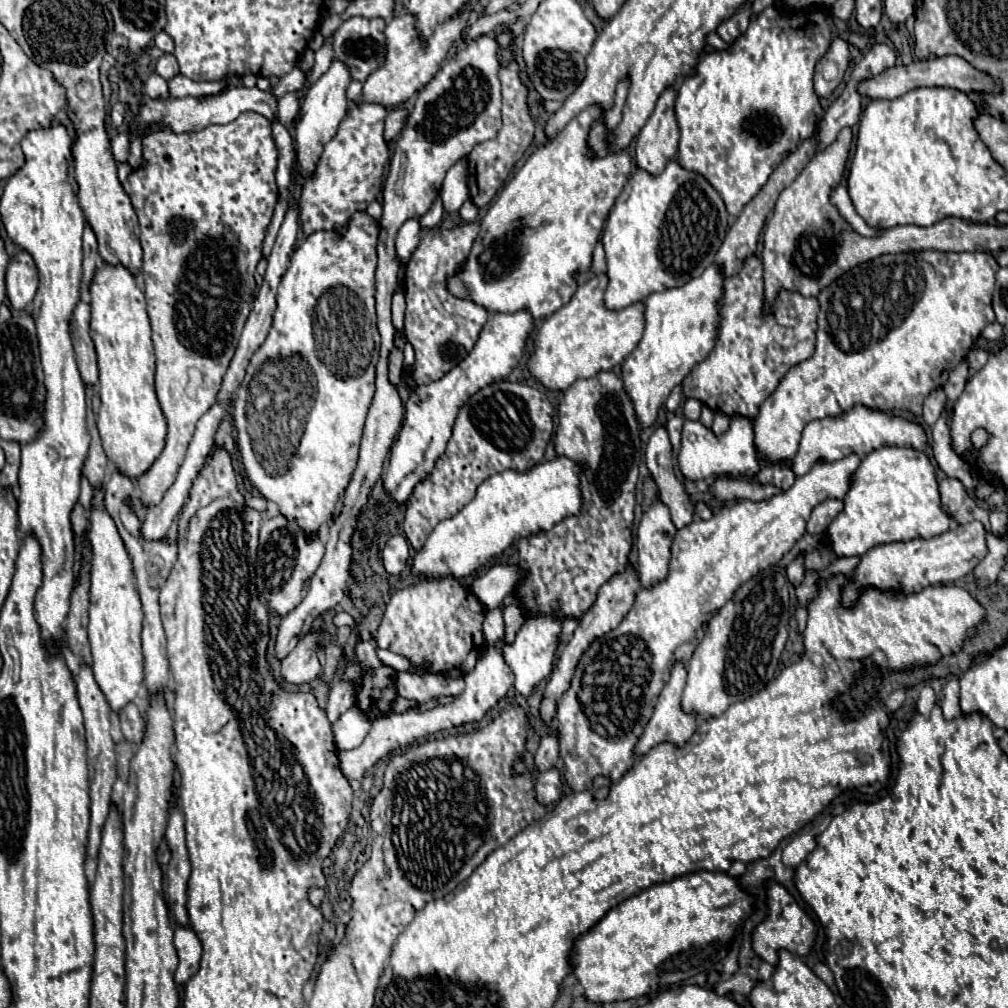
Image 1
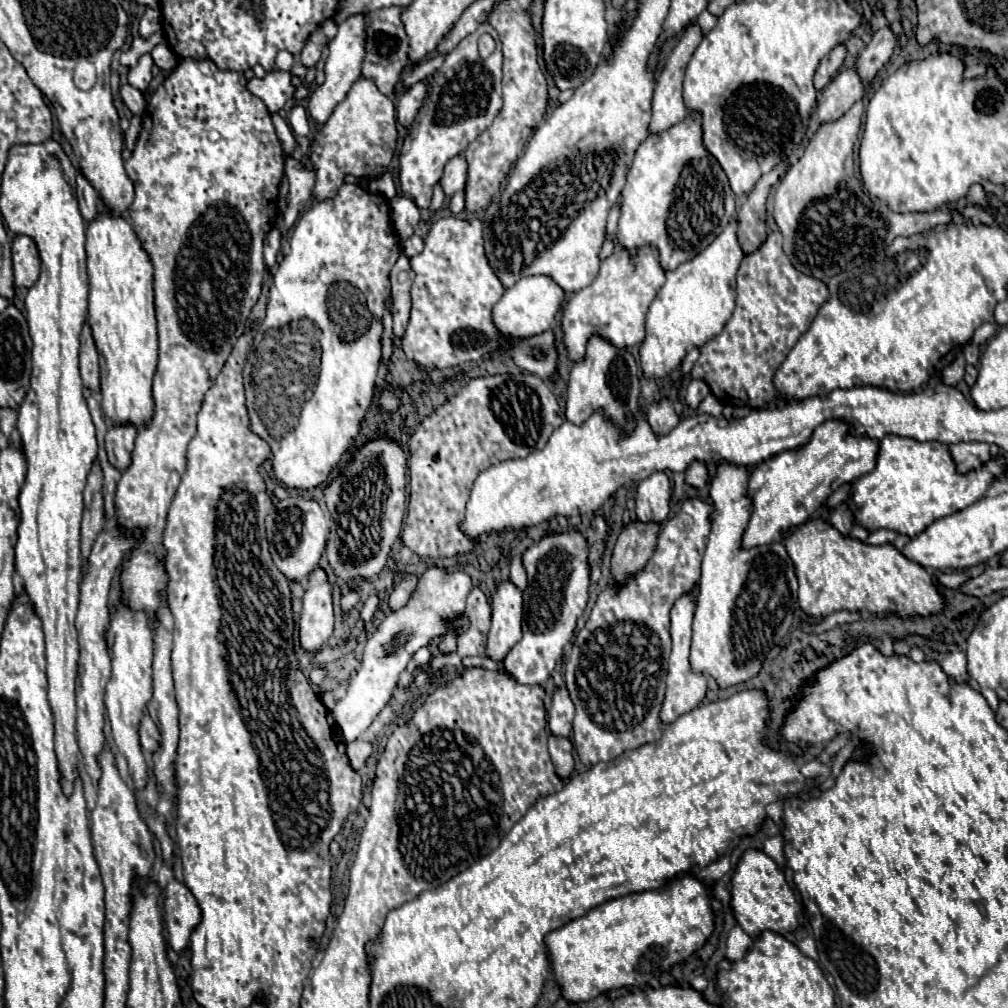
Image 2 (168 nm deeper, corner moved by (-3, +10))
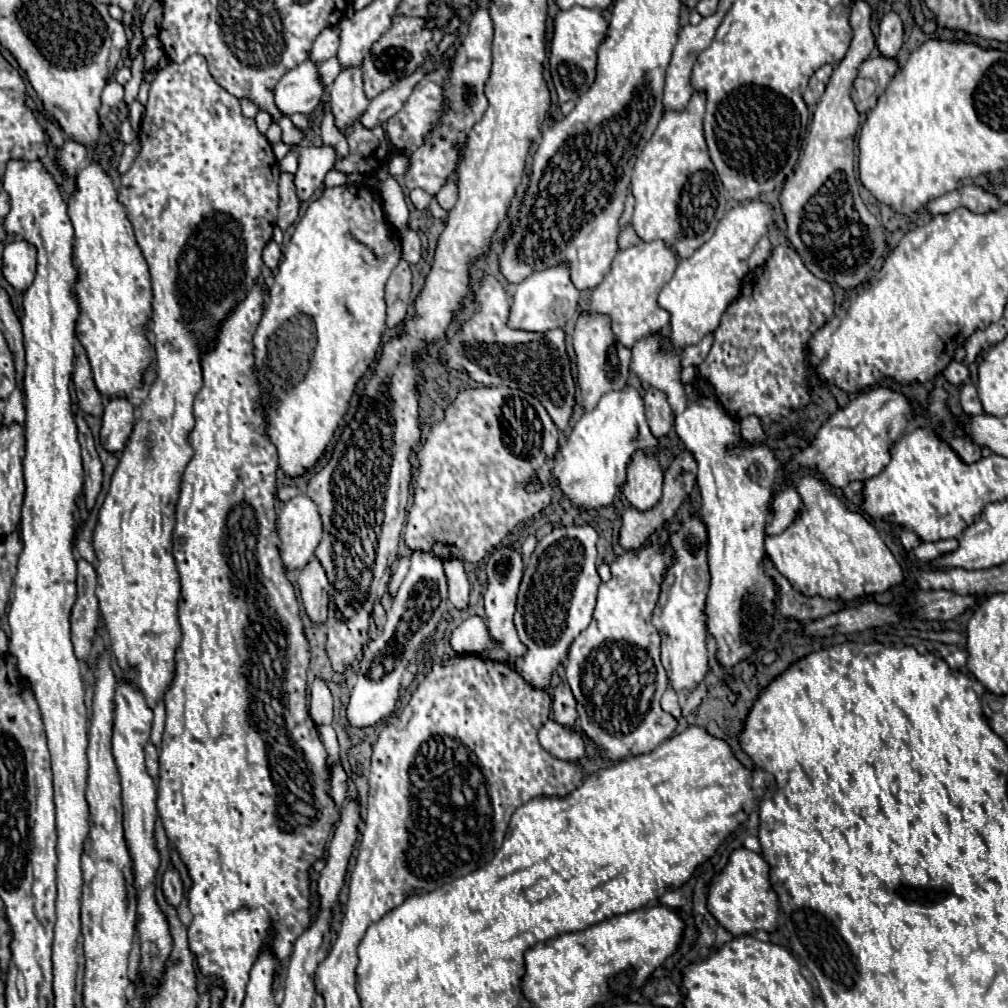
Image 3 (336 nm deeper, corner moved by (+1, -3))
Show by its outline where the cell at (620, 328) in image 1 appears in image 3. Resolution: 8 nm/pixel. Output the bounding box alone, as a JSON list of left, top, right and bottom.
[588,240,678,346]

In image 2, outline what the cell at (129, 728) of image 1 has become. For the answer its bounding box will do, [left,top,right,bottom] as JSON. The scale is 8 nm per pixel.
[138,713,160,753]

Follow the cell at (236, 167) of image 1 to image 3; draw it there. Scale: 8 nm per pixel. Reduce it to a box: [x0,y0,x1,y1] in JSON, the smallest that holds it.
[94,54,280,708]

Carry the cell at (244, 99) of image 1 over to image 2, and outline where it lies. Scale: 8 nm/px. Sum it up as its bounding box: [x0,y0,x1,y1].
[246,71,294,113]

